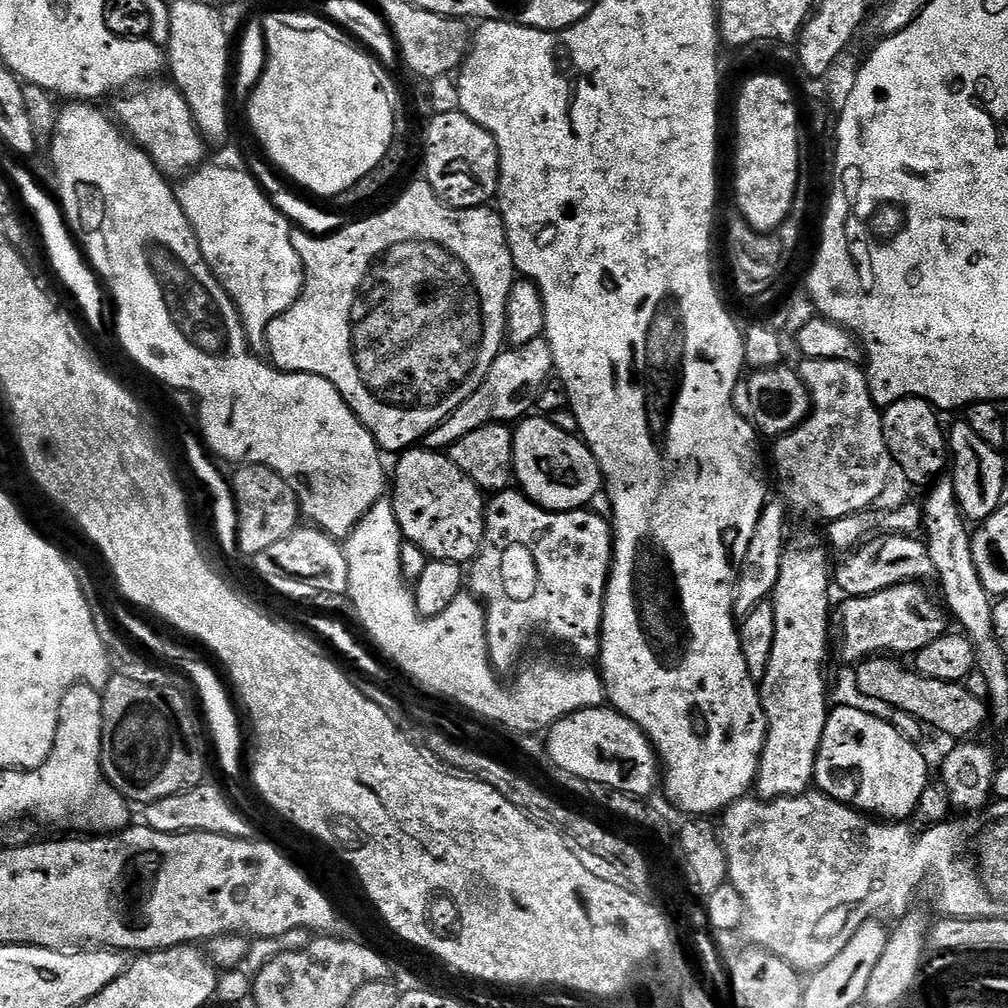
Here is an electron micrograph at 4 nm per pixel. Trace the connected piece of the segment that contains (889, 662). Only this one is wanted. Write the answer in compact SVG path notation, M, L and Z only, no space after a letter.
M877 654L855 665L856 688L864 696L872 700L881 700L948 736L962 736L958 738L975 737L975 732L985 723L989 723L989 705L985 701L974 698L963 683L951 684L934 678L926 678L915 670L903 668L901 661L889 658L884 654Z

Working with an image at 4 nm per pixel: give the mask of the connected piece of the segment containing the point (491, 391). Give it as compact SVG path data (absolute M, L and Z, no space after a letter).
M543 338L521 348L509 347L501 351L494 366L490 366L490 374L486 374L482 386L478 386L478 390L474 390L474 394L466 398L458 410L454 410L454 414L450 414L438 427L428 432L422 441L423 447L447 450L454 442L458 442L458 438L466 438L466 434L474 434L474 430L487 424L508 424L525 419L537 407L540 392L553 372L552 351Z

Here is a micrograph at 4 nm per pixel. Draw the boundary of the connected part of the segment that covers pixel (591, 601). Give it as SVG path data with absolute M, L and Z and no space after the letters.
M509 486L503 492L495 493L487 501L484 509L484 541L480 543L480 552L476 555L475 560L471 561L466 580L476 599L484 605L484 633L488 643L488 656L497 671L503 672L508 666L508 660L516 660L523 654L528 639L535 632L541 632L542 635L549 636L550 639L557 640L560 644L565 644L574 655L584 659L581 661L592 662L599 657L600 627L604 617L604 595L608 589L608 575L612 569L612 526L605 517L603 520L598 513L592 511L575 508L573 512L552 512L548 508L543 508L541 504L534 503L526 493L520 491L516 486Z

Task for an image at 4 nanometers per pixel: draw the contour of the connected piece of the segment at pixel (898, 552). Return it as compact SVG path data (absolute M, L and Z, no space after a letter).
M887 534L876 539L861 544L851 554L845 555L837 568L835 565L834 584L845 592L845 597L873 596L899 584L928 582L935 577L934 562L930 562L928 545L923 539Z

